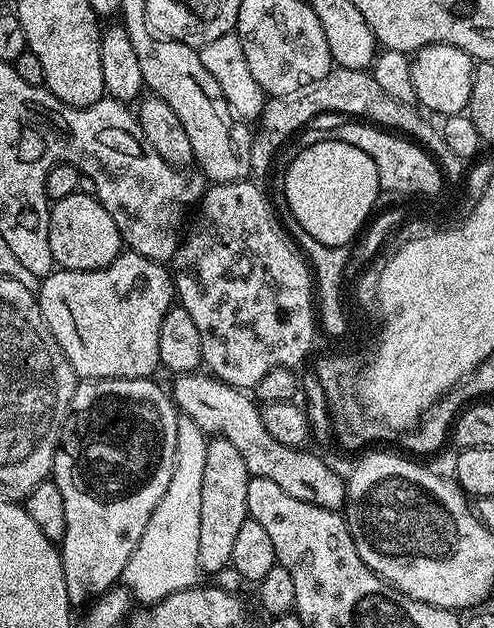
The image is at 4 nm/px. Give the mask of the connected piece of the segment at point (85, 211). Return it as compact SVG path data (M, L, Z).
M78 191L67 195L67 199L52 202L49 210L49 238L51 239L51 255L54 266L75 271L91 271L107 267L123 252L121 232L117 221L109 213L108 204L104 200L92 197L86 191Z

